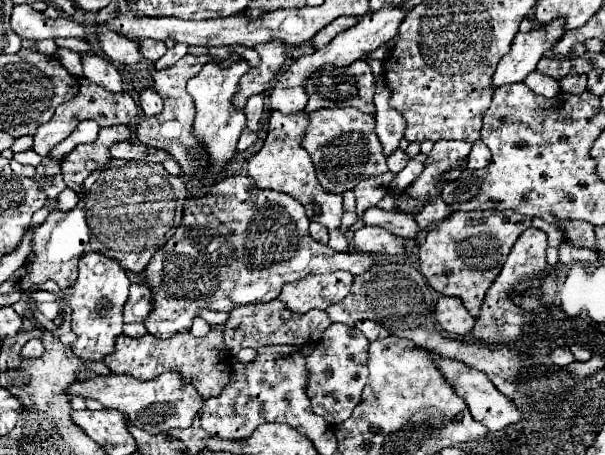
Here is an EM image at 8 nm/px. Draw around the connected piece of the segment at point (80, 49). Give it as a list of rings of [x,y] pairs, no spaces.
[[[56,39],[56,45],[58,47],[66,47],[66,49],[74,51],[74,53],[80,53],[80,55],[92,51],[88,41],[84,41],[84,39]]]

